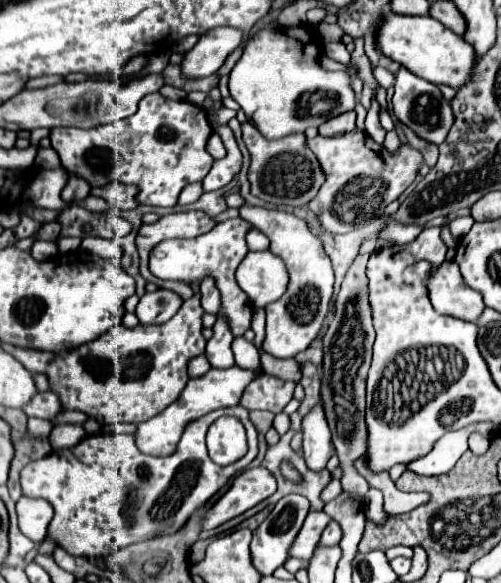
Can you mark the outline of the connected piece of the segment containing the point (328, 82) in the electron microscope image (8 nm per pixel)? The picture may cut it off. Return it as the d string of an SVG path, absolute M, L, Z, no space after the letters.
M277 21L263 25L247 43L241 59L233 67L229 75L229 91L231 97L241 105L249 123L265 137L265 139L281 139L285 135L303 133L307 127L319 127L333 115L351 111L355 107L355 93L351 89L351 79L343 71L327 71L319 63L321 57L321 41L313 27L309 25L293 25L281 27Z

